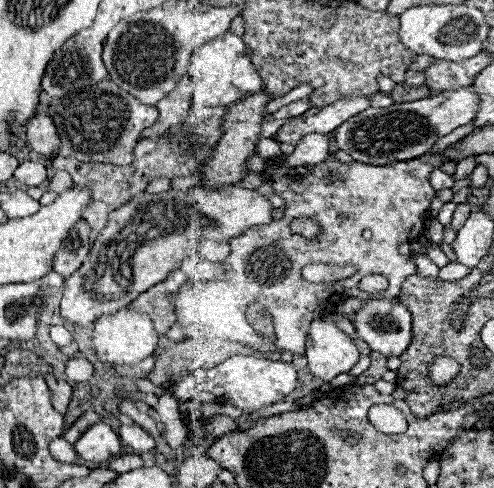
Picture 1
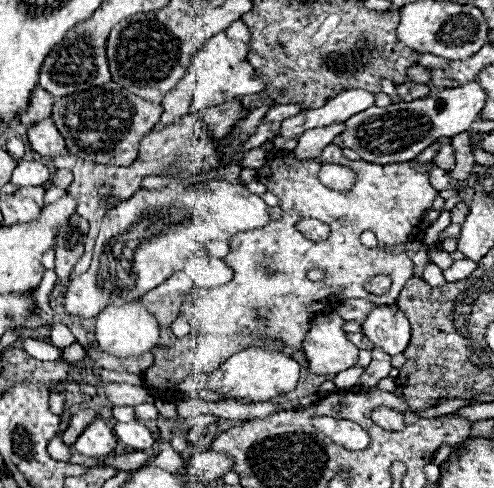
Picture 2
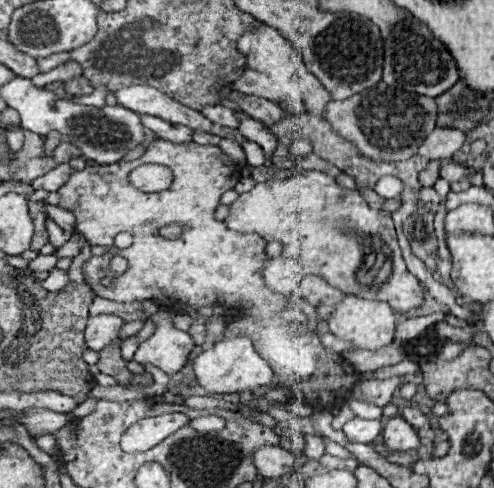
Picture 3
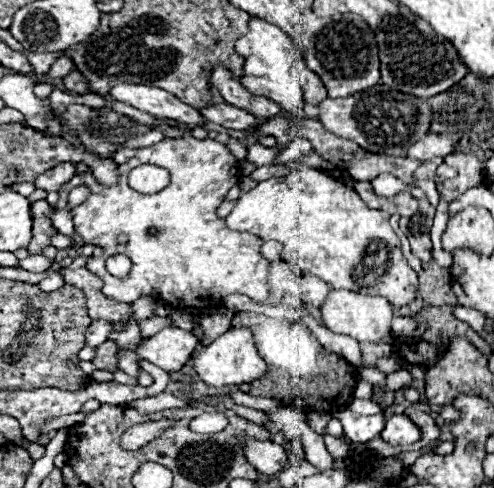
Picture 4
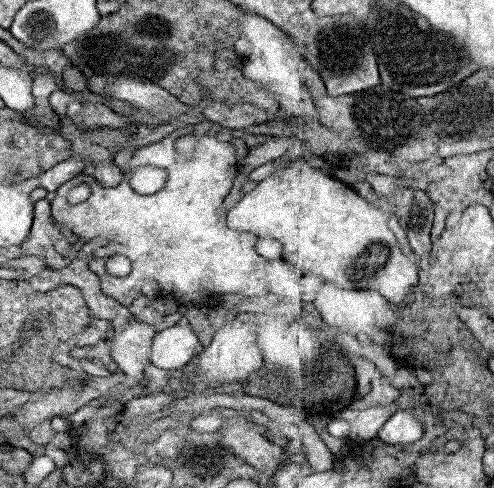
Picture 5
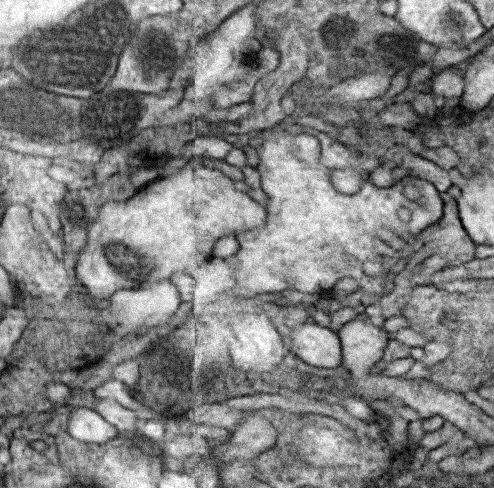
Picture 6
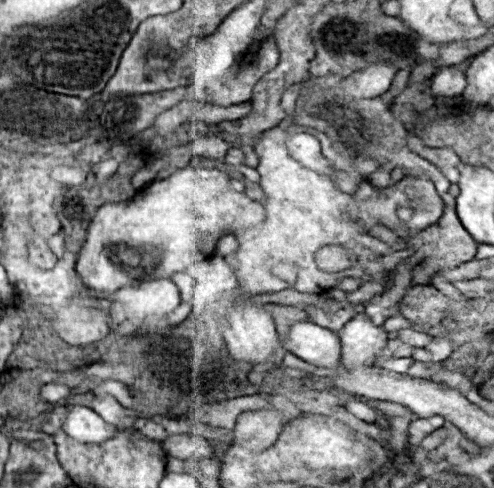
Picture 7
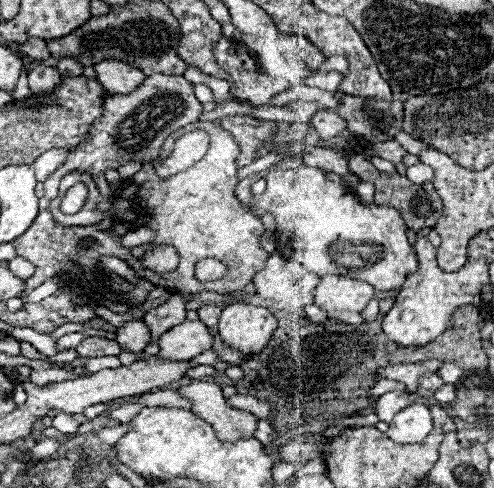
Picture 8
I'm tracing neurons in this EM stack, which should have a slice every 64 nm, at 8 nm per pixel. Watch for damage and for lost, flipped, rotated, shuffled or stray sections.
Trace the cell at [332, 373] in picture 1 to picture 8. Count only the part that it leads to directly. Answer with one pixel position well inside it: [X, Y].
[191, 339]

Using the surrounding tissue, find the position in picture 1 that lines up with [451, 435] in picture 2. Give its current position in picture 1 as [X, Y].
[451, 435]

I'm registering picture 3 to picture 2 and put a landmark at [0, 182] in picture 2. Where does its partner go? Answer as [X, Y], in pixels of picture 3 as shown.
[493, 182]

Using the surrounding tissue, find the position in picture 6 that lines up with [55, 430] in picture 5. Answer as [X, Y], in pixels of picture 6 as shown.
[438, 430]

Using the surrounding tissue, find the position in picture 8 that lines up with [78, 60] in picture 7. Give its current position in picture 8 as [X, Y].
[415, 60]

